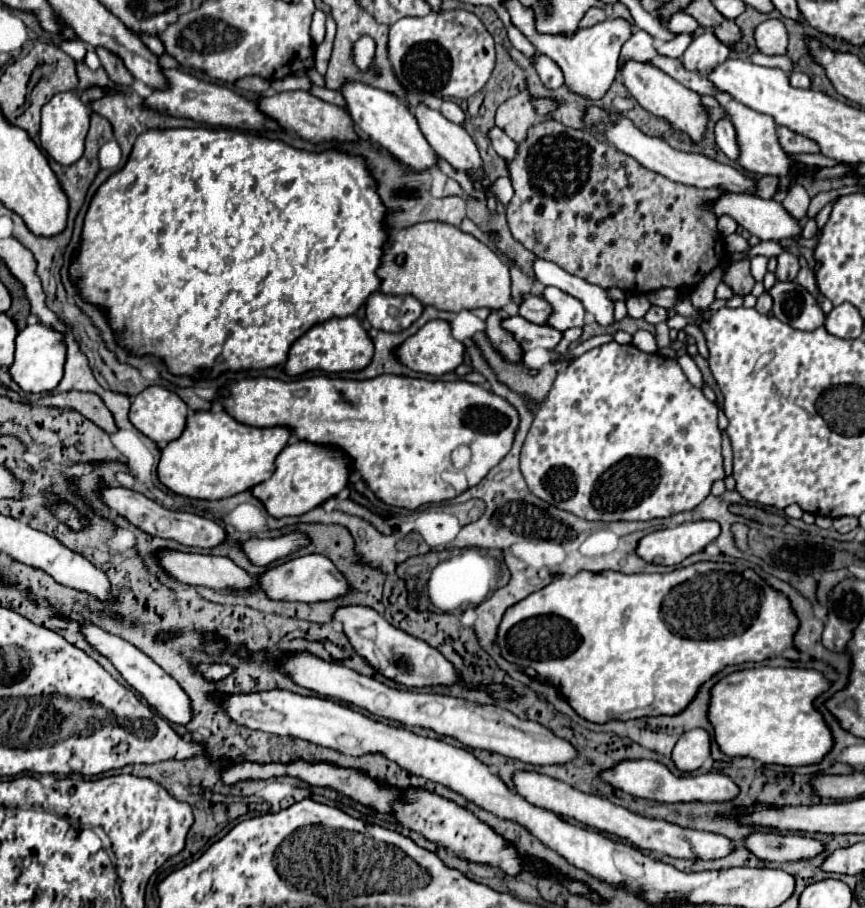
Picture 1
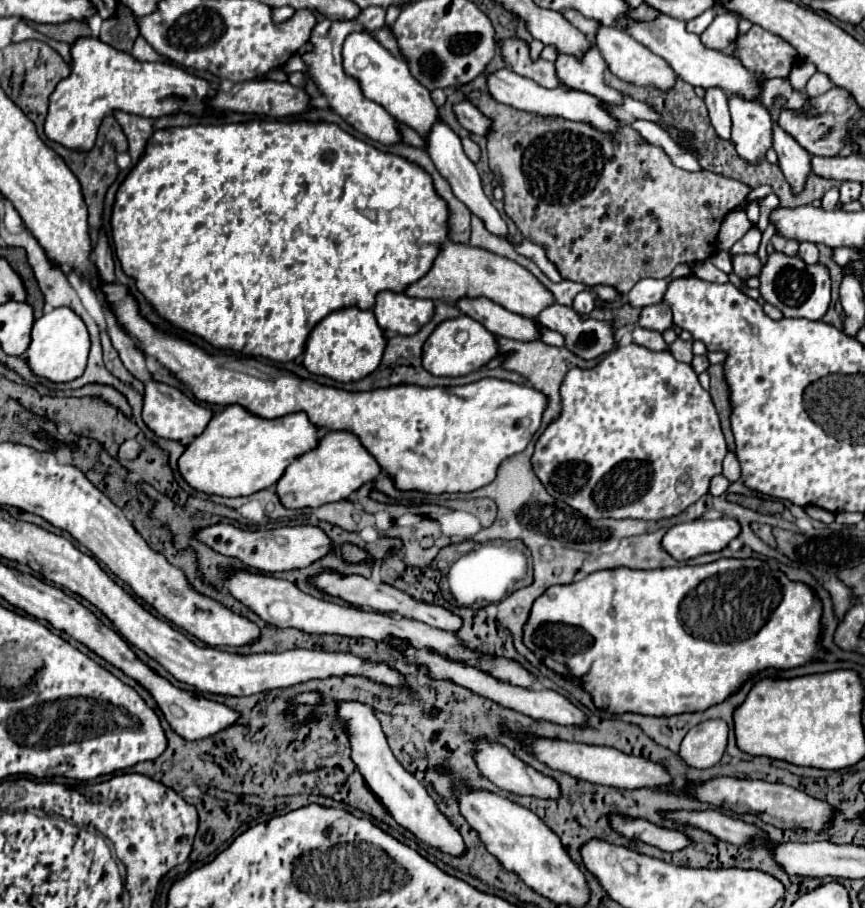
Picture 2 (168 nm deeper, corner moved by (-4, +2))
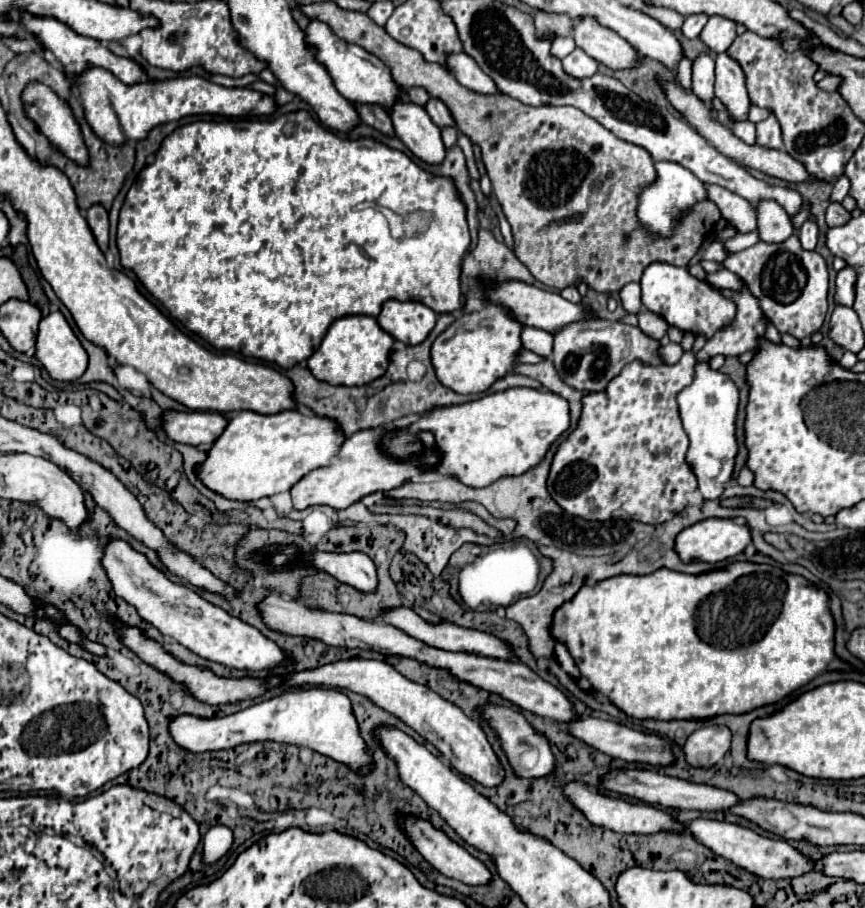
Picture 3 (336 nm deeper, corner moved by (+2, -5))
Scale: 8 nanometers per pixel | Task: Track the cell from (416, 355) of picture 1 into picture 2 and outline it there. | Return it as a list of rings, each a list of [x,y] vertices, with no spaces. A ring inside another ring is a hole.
[[[459,315],[457,319],[447,319],[443,323],[439,323],[435,327],[435,331],[429,335],[429,339],[423,345],[423,367],[431,373],[431,375],[445,375],[445,377],[459,377],[459,375],[467,375],[471,371],[477,371],[479,367],[483,367],[489,359],[493,359],[497,353],[497,341],[495,337],[483,327],[479,325],[475,319],[467,317],[467,315]],[[465,329],[469,333],[469,339],[465,345],[455,343],[455,333]]]

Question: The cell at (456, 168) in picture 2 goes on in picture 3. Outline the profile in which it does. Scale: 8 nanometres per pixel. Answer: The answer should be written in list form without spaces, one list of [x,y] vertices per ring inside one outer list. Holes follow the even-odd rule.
[[[397,100],[389,110],[395,136],[423,162],[439,164],[445,158],[441,130],[433,124],[423,106],[407,100]]]

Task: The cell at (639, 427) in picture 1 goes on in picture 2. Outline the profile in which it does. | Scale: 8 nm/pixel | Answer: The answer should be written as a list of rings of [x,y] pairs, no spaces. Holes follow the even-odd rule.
[[[629,343],[625,347],[621,345],[619,349],[615,349],[615,353],[607,353],[607,357],[603,357],[595,367],[591,367],[591,369],[575,367],[565,375],[565,379],[561,383],[561,415],[555,421],[551,421],[545,427],[545,431],[541,433],[541,437],[537,439],[535,453],[531,457],[531,465],[533,465],[535,475],[539,477],[539,481],[543,483],[543,487],[547,489],[547,493],[551,497],[571,505],[573,509],[577,509],[579,513],[583,513],[589,519],[633,517],[633,519],[643,519],[643,521],[659,521],[665,517],[679,515],[689,505],[693,505],[697,499],[701,499],[703,495],[709,493],[709,483],[715,475],[721,473],[721,463],[723,463],[725,453],[727,453],[727,443],[721,433],[717,409],[711,401],[711,395],[699,385],[699,379],[697,379],[695,371],[691,369],[691,365],[675,361],[669,351],[657,353],[657,351],[649,351],[641,345]]]

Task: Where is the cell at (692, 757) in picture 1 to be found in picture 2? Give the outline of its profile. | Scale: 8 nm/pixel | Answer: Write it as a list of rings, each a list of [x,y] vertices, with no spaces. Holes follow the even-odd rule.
[[[711,719],[695,725],[685,735],[679,749],[679,757],[695,769],[713,767],[725,753],[727,731],[729,727],[721,719]]]

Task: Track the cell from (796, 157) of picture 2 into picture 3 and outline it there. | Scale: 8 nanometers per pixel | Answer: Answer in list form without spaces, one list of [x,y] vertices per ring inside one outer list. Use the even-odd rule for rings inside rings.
[[[769,114],[765,120],[757,122],[757,144],[767,146],[767,148],[775,148],[775,150],[783,148],[781,128],[779,128],[777,118],[773,114]]]

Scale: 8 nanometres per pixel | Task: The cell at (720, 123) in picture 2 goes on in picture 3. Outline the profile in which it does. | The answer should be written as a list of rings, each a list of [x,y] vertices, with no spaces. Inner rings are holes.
[[[699,54],[693,60],[693,92],[711,106],[715,82],[715,58],[711,54]]]

